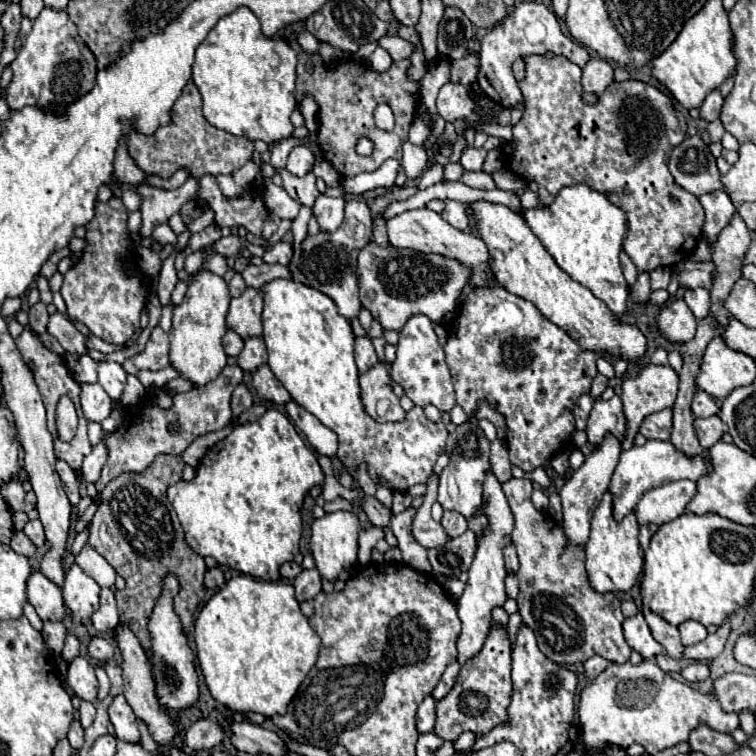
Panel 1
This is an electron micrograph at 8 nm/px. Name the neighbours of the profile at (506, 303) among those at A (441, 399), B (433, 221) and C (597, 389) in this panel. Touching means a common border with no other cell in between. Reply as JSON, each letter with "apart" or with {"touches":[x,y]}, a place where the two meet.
{"A":{"touches":[450,374]},"B":{"touches":[487,288]},"C":{"touches":[591,382]}}

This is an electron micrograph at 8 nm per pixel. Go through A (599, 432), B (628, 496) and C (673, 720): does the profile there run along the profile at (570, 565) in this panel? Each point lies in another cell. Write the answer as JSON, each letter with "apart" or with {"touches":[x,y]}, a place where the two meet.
{"A":"apart","B":"apart","C":{"touches":[619,663]}}

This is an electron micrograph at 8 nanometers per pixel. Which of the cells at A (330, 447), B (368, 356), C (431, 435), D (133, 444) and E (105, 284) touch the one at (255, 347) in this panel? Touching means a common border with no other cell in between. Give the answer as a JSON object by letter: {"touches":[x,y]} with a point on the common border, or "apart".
{"A":"apart","B":"apart","C":{"touches":[265,348]},"D":{"touches":[241,368]},"E":"apart"}

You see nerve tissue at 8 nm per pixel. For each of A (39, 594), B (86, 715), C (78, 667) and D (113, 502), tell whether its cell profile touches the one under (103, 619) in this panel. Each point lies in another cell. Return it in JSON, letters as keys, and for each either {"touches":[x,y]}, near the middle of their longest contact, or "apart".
{"A":"apart","B":"apart","C":"apart","D":{"touches":[118,611]}}

